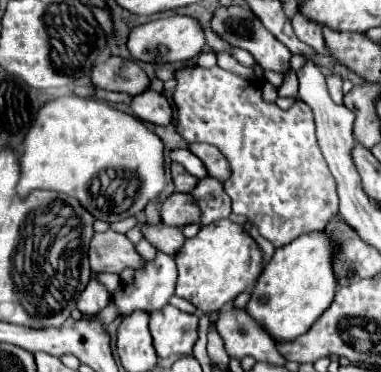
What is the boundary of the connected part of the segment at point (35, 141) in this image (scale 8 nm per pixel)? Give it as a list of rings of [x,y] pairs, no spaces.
[[[59,97],[47,103],[25,137],[21,153],[21,179],[17,193],[29,195],[33,189],[51,189],[77,197],[81,205],[95,217],[107,223],[123,221],[133,215],[141,215],[145,205],[155,199],[167,185],[165,177],[165,153],[161,139],[149,131],[141,121],[125,111],[111,109],[105,103],[79,99],[79,97]]]

